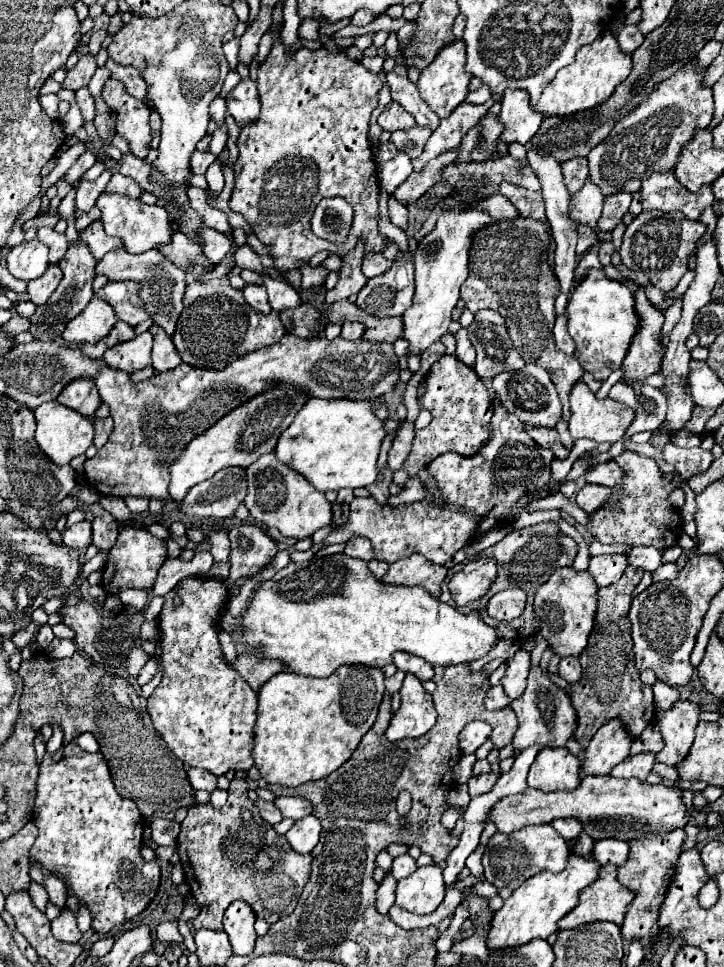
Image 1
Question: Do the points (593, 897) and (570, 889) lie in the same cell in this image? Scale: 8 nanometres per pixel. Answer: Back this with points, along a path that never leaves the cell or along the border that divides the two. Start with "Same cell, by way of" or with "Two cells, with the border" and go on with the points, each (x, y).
Two cells, with the border (564, 916), (567, 916), (568, 912), (571, 912), (578, 906), (580, 894), (587, 887), (591, 887), (595, 883), (600, 871)

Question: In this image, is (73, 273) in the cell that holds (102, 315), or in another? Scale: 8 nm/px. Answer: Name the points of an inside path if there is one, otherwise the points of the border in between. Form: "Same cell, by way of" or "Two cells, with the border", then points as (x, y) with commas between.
Two cells, with the border (61, 337), (68, 322), (79, 316), (94, 296)

